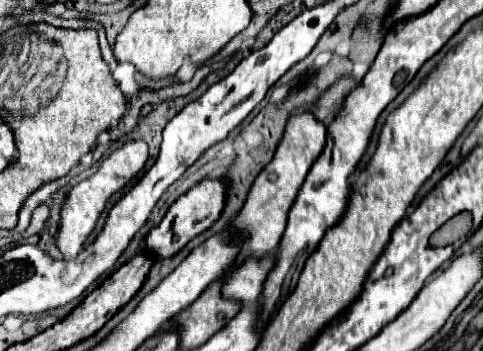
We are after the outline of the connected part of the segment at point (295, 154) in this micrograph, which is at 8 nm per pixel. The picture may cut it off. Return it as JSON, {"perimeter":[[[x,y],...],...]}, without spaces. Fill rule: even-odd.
{"perimeter":[[[304,112],[302,116],[292,116],[282,142],[278,144],[278,150],[274,154],[274,160],[260,172],[256,182],[250,188],[250,194],[244,202],[242,212],[236,218],[236,230],[244,230],[248,238],[244,238],[244,254],[236,260],[240,264],[248,254],[268,254],[268,250],[276,250],[276,246],[282,240],[282,234],[286,230],[286,216],[288,210],[298,194],[298,188],[302,186],[310,166],[320,156],[326,142],[326,128],[320,126],[312,114]]]}

